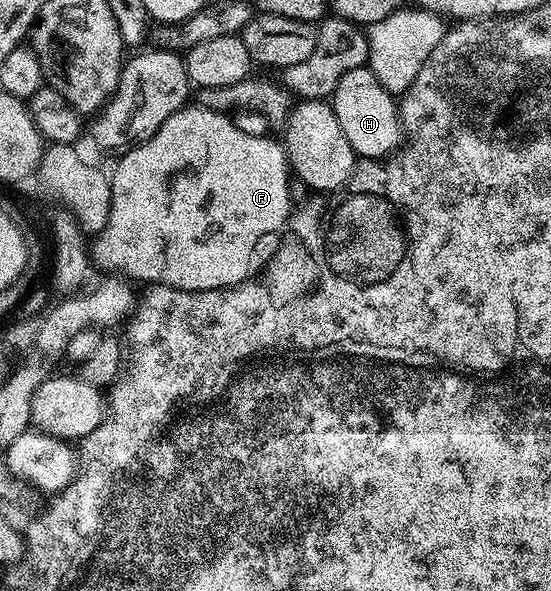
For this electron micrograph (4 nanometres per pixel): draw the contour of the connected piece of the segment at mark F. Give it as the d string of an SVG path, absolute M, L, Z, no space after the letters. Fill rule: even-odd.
M186 105L177 111L147 141L136 144L120 156L121 167L111 171L111 209L109 220L102 231L96 232L94 241L91 243L91 262L94 268L105 270L105 273L120 273L126 280L142 279L142 284L152 285L162 283L168 287L174 287L180 291L214 291L220 287L233 287L236 283L243 283L250 278L249 266L253 263L253 250L257 242L264 235L273 235L277 230L280 232L286 226L285 218L289 215L291 202L288 193L288 181L291 174L289 160L285 158L285 149L280 142L273 139L260 139L241 127L232 123L228 114L212 111L210 107L200 105Z

